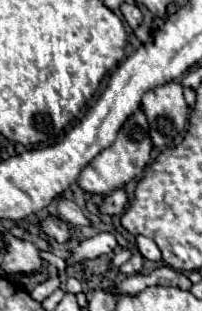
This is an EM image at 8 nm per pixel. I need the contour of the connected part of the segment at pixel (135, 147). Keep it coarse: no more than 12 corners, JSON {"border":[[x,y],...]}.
{"border":[[142,109],[80,173],[104,195],[142,175],[152,141]]}

